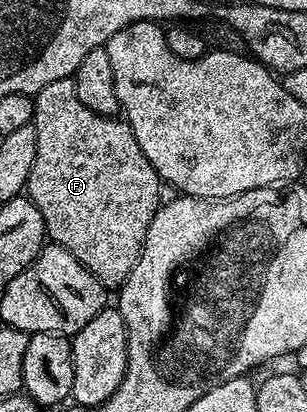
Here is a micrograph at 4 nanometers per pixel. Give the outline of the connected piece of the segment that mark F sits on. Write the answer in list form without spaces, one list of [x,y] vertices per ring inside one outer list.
[[[74,78],[53,81],[53,85],[45,85],[45,89],[38,91],[33,98],[35,101],[33,126],[37,133],[37,157],[33,161],[33,169],[29,173],[25,194],[33,201],[33,205],[37,205],[37,209],[41,213],[43,224],[47,230],[46,238],[52,243],[59,243],[65,249],[69,249],[69,253],[73,253],[73,257],[77,257],[77,261],[81,261],[81,265],[85,265],[85,269],[89,269],[89,273],[93,273],[93,277],[97,277],[103,283],[104,288],[118,289],[122,287],[123,282],[129,277],[133,265],[139,260],[145,233],[149,233],[149,221],[153,221],[153,217],[161,206],[159,174],[153,169],[153,165],[149,165],[149,157],[145,157],[145,153],[141,153],[141,145],[137,145],[137,137],[133,137],[133,129],[128,123],[119,117],[93,113],[93,109],[89,109],[89,105],[81,105],[81,97],[77,97]]]

